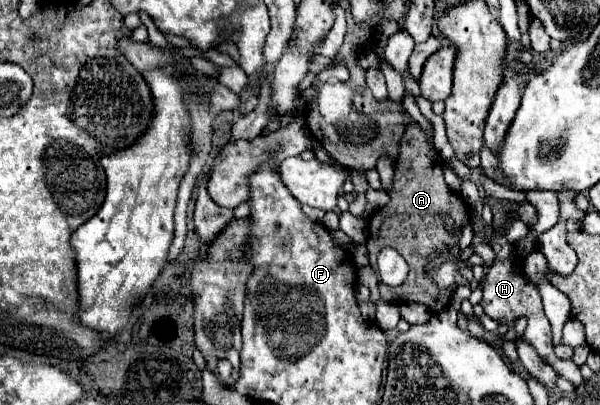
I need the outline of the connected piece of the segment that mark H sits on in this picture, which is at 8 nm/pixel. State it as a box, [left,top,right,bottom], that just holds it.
[480,196,584,386]

